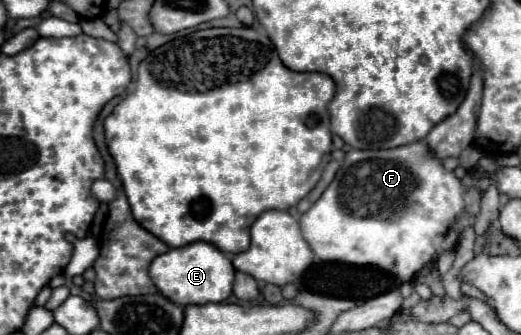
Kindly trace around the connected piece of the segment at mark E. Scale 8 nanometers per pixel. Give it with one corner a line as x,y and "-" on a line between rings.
193,242
181,248
171,248
167,254
161,254
149,266
151,280
157,290
169,298
173,304
191,306
191,304
207,304
207,302
223,302
233,292
235,268
231,260
217,250
209,242

